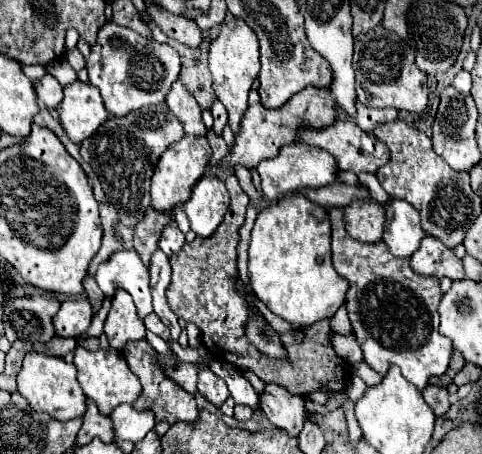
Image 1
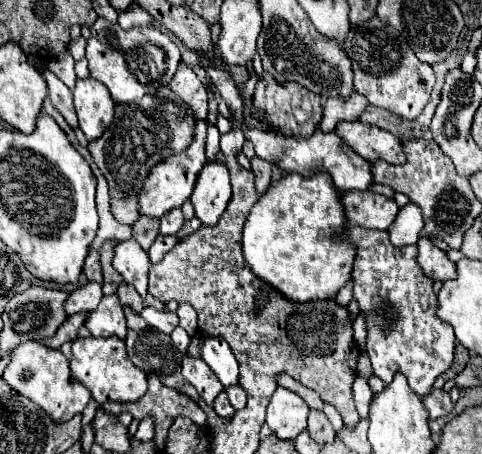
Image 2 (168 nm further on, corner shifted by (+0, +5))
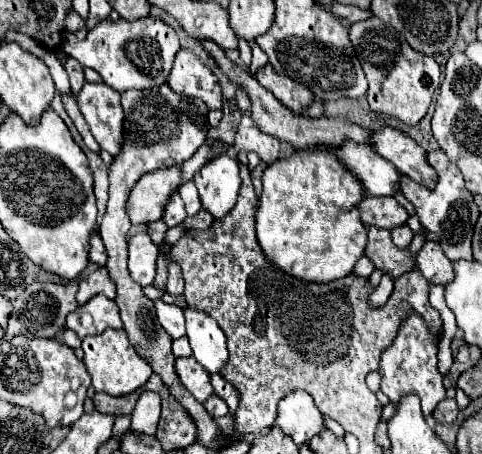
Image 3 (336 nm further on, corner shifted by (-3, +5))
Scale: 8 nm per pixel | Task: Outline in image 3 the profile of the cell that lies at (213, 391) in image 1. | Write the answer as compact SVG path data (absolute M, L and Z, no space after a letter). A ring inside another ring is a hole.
M177 358L175 360L175 370L183 382L183 386L199 400L207 400L207 396L213 394L211 388L211 380L209 380L209 372L193 358Z

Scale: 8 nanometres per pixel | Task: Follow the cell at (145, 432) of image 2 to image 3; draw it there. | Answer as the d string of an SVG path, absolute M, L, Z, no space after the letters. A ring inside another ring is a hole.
M149 390L143 392L131 414L131 430L153 436L157 430L159 412L161 412L159 404L161 404L161 400L159 400L157 392L149 392Z

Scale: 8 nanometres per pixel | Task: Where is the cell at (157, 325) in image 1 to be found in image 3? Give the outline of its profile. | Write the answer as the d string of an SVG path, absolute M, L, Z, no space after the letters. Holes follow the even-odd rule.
M155 300L155 312L159 324L167 330L171 338L181 338L185 336L185 318L183 310L175 304L165 304L163 300Z

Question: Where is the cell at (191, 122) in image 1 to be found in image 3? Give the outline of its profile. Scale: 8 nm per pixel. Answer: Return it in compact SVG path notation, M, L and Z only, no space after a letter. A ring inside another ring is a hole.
M187 50L177 52L167 84L179 94L185 94L189 98L201 98L209 110L219 110L223 106L221 86L217 78Z

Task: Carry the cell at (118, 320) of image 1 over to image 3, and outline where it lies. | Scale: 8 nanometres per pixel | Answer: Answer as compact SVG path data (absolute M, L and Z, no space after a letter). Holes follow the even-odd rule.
M97 294L67 318L67 328L75 330L79 338L85 338L89 334L101 334L105 328L119 330L123 328L119 306L107 296Z

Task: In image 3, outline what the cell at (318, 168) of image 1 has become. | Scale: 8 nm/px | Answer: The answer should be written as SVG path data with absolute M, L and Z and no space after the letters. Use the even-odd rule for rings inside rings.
M343 144L335 150L339 162L347 170L355 170L355 178L371 196L393 196L399 190L397 168L373 152L367 144Z

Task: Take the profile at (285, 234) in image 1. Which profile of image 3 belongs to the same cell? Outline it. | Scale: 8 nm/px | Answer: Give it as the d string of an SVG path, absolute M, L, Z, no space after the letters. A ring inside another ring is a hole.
M301 150L285 160L277 160L267 166L263 174L263 194L255 212L257 242L277 268L297 280L309 280L315 284L329 284L341 276L349 276L359 256L367 246L367 230L361 224L357 204L363 200L363 186L355 176L337 162L337 156L329 150Z

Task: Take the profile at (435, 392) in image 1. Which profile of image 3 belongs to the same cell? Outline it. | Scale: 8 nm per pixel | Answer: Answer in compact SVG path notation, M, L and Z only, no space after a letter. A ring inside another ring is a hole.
M445 398L437 404L437 408L433 410L431 418L435 424L445 424L445 422L453 422L459 414L459 408L457 408L457 402L453 398Z

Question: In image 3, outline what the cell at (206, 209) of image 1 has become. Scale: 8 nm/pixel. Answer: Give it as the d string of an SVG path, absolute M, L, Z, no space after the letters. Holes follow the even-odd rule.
M219 156L205 164L193 178L203 210L215 220L221 220L237 202L241 178L237 160L231 156Z

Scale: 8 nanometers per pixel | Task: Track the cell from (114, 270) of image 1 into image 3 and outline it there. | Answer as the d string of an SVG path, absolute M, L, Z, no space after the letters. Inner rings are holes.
M135 234L129 238L129 274L137 284L151 284L155 278L155 260L159 248L147 234Z

